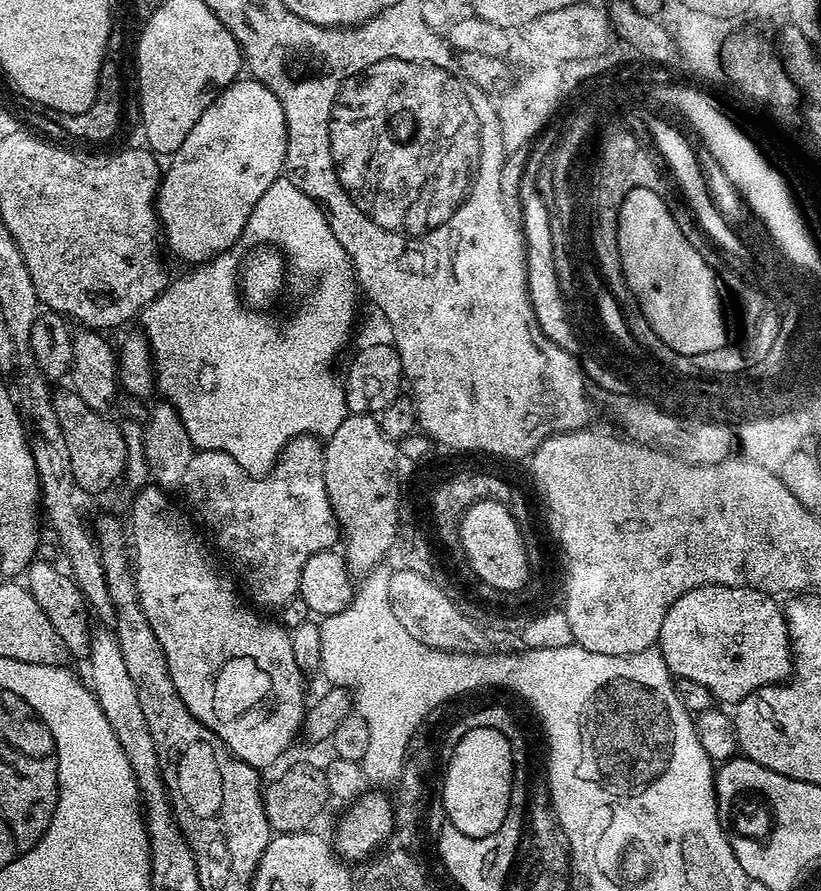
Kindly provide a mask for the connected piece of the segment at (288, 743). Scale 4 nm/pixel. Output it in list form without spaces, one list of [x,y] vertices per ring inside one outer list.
[[[159,486],[151,487],[144,488],[137,494],[136,501],[132,504],[132,528],[130,524],[130,556],[134,561],[136,589],[138,590],[140,605],[146,614],[146,622],[150,622],[150,630],[154,630],[154,638],[158,638],[158,642],[162,642],[162,650],[166,654],[166,662],[170,666],[170,678],[174,678],[174,686],[178,690],[178,694],[182,694],[182,702],[186,702],[186,710],[190,710],[190,714],[194,714],[194,718],[198,718],[198,722],[205,724],[228,747],[229,752],[236,759],[246,762],[251,768],[265,770],[264,768],[270,767],[271,764],[278,763],[291,750],[292,743],[295,742],[296,736],[298,740],[304,726],[304,715],[306,713],[304,681],[306,681],[306,676],[295,662],[289,629],[275,619],[272,619],[273,621],[263,620],[256,613],[259,611],[242,595],[237,581],[223,567],[220,569],[212,561],[213,553],[211,551],[208,553],[204,549],[203,542],[196,537],[197,529],[194,527],[193,521],[187,515],[184,517],[168,501],[171,500],[169,493],[165,492],[163,488]]]

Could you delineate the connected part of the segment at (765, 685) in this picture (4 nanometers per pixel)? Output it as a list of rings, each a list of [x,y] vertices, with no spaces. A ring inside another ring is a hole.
[[[707,584],[701,588],[690,590],[686,594],[682,594],[682,598],[678,598],[678,602],[674,602],[674,606],[670,606],[670,610],[666,614],[666,618],[660,627],[660,638],[658,641],[658,651],[660,657],[666,662],[669,672],[673,677],[681,680],[689,680],[696,682],[698,686],[704,686],[713,701],[724,704],[739,705],[747,696],[755,697],[761,690],[767,690],[773,686],[779,685],[781,682],[787,681],[794,672],[794,661],[792,659],[792,639],[788,633],[788,619],[784,616],[784,608],[776,605],[777,601],[769,596],[767,592],[759,592],[753,588],[735,588],[734,586],[722,586],[721,584]]]

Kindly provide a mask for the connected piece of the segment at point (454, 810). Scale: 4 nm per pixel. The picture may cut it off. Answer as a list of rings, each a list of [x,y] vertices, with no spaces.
[[[476,728],[466,733],[453,750],[442,783],[442,808],[447,823],[463,834],[486,836],[502,826],[510,805],[514,757],[506,737],[492,728]]]

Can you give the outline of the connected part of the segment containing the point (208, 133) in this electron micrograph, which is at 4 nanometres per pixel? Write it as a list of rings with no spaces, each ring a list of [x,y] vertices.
[[[238,78],[233,84],[221,87],[219,91],[213,95],[212,100],[206,106],[206,110],[202,110],[202,118],[198,118],[198,122],[194,122],[194,126],[190,130],[190,134],[186,134],[186,142],[182,142],[182,146],[178,146],[178,150],[171,153],[172,160],[162,172],[162,179],[157,187],[154,197],[154,215],[158,221],[159,227],[162,229],[162,240],[168,248],[180,260],[185,260],[188,266],[197,264],[205,264],[206,261],[212,260],[220,255],[221,252],[229,251],[233,246],[232,243],[237,239],[241,239],[244,233],[246,222],[250,218],[250,210],[254,210],[258,198],[262,198],[262,194],[266,194],[266,190],[270,190],[270,186],[274,181],[281,179],[284,170],[284,155],[286,154],[286,122],[282,114],[282,106],[278,102],[278,98],[274,98],[274,94],[266,85],[251,78]]]

